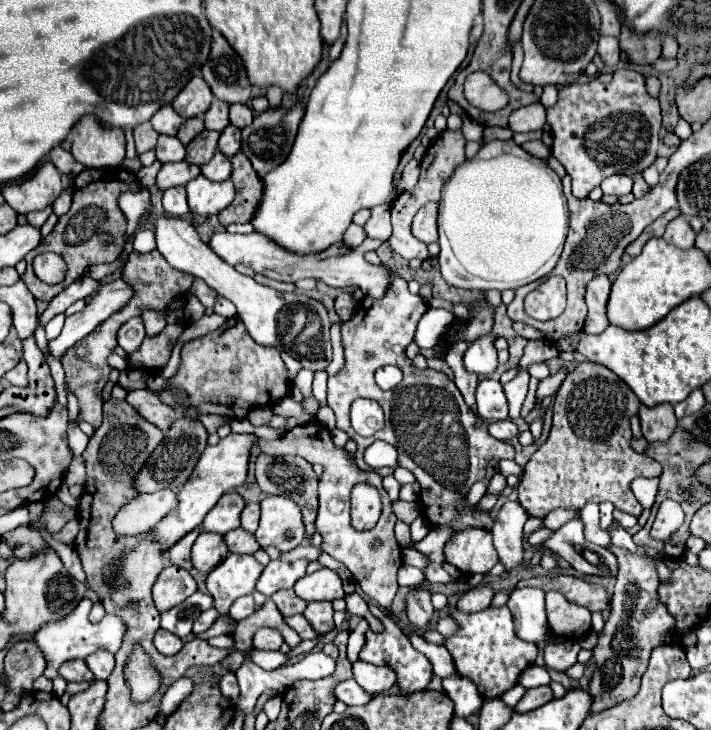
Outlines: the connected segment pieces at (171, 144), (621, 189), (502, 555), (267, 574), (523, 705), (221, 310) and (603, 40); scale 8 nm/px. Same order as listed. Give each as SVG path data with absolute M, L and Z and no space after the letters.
M159 136L157 146L155 146L155 154L161 164L181 162L185 158L185 146L175 136Z
M609 176L607 180L603 180L601 190L603 190L603 194L613 194L613 196L621 198L631 192L631 184L633 182L629 182L627 176Z
M507 502L503 504L491 530L499 562L505 570L513 570L523 564L523 524L527 518L529 514L519 502Z
M307 558L295 560L291 564L281 564L281 560L271 560L257 582L259 592L265 596L271 596L281 588L293 588L295 582L305 576L307 564L309 564Z
M539 686L539 688L531 688L525 692L525 696L519 700L519 704L515 706L515 712L519 714L525 714L525 712L531 712L543 704L547 704L549 700L553 700L553 694L551 694L551 688L549 686Z
M217 296L217 302L215 302L213 310L215 310L217 314L225 316L225 318L233 318L233 316L237 314L237 312L235 312L235 306L233 306L227 298L223 298L223 296Z
M601 36L597 54L601 56L601 60L605 62L607 68L615 68L619 64L619 54L621 54L619 40L613 38L613 36Z

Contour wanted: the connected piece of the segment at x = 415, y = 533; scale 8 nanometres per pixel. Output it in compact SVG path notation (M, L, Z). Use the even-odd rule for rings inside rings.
M419 516L419 518L411 524L411 538L413 538L413 542L419 542L427 532L429 532L429 524L427 524L427 520L425 520L423 516Z

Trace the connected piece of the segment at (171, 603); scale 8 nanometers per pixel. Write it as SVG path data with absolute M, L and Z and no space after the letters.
M167 566L153 586L153 602L159 612L167 612L185 602L195 590L197 584L187 570Z

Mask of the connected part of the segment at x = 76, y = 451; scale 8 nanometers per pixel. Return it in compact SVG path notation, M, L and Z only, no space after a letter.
M69 426L67 434L69 434L69 448L71 448L71 454L73 454L73 456L81 456L81 454L85 452L85 448L87 448L89 438L87 438L77 426Z

